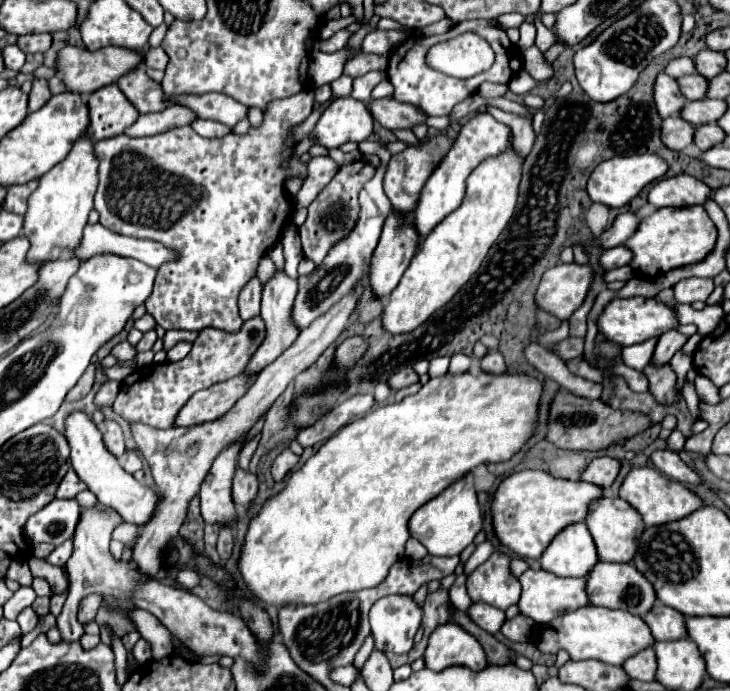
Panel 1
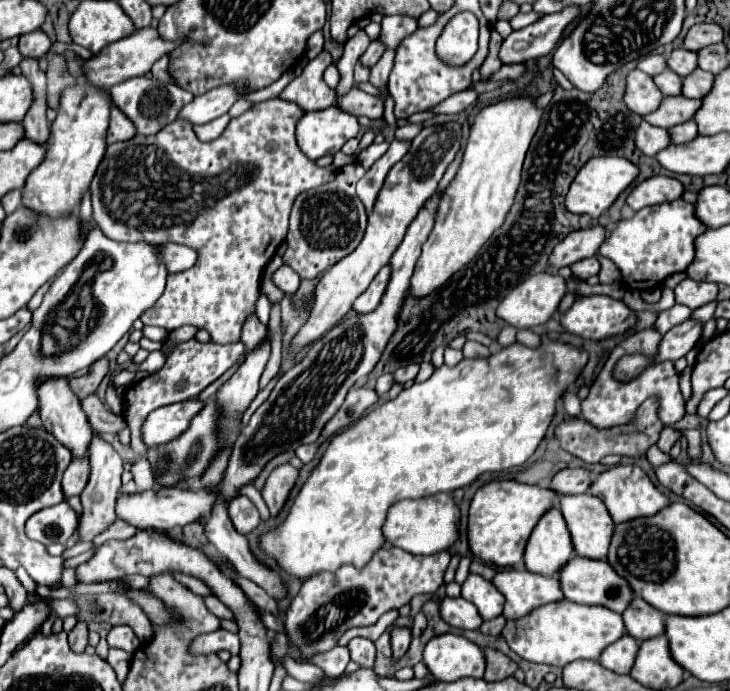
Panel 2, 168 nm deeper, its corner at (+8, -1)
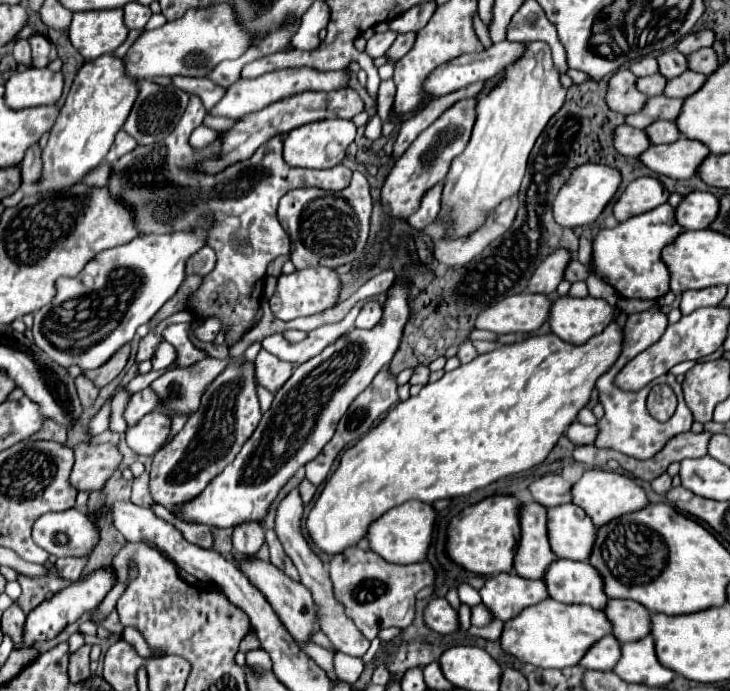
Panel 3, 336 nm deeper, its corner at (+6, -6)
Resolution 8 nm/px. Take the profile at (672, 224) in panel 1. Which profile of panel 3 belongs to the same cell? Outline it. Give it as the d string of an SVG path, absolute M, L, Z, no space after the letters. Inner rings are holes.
M662 204L646 214L634 216L616 228L604 228L594 238L594 272L616 288L622 298L658 300L670 288L670 270L662 260L662 250L682 234L676 222L676 208Z

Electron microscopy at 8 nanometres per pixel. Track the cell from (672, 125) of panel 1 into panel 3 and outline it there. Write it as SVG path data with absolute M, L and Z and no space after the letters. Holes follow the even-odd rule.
M624 124L624 126L618 126L618 130L616 130L614 146L620 154L638 158L640 154L644 154L652 146L652 142L644 130L634 130L632 126Z

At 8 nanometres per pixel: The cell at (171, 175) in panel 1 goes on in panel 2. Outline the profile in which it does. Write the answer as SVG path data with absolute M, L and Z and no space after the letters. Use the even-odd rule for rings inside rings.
M268 99L268 101L256 103L244 115L240 115L236 119L230 119L230 123L226 125L226 129L220 135L220 139L210 141L210 143L198 141L196 133L192 131L192 125L188 125L188 121L176 119L174 123L166 125L156 135L148 135L148 137L136 135L130 141L122 141L122 143L108 145L106 155L104 155L102 163L98 165L98 171L96 171L96 175L92 179L92 185L90 185L90 191L92 191L92 207L94 207L94 221L104 231L104 235L110 237L110 239L116 239L116 241L148 241L148 243L168 243L168 241L172 241L172 243L188 245L188 247L192 247L192 249L196 249L200 253L198 255L198 263L192 269L182 271L182 273L168 275L168 283L166 283L164 295L156 301L154 307L150 307L142 315L144 325L158 325L158 327L164 327L168 331L178 329L182 325L196 325L200 329L206 329L212 335L212 341L214 343L226 345L226 343L232 343L232 341L240 341L240 329L244 325L244 317L250 317L256 311L256 301L260 297L260 281L262 281L264 267L276 255L278 247L286 239L286 233L288 233L288 215L290 215L290 209L292 209L294 199L302 191L308 191L312 187L320 187L320 185L332 181L332 177L336 177L336 167L334 165L330 165L330 167L318 167L312 159L304 157L304 153L298 149L294 131L296 131L296 123L298 123L298 119L302 115L304 115L304 111L298 105L294 105L294 103L288 103L288 101L282 101L282 99Z

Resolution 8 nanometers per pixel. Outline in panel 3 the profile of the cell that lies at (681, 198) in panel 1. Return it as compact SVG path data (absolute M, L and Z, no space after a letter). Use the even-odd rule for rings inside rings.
M642 176L636 178L626 192L618 198L616 206L614 206L614 216L624 222L632 216L644 214L664 202L668 202L670 192L662 186L662 182L658 178L650 178L650 176Z

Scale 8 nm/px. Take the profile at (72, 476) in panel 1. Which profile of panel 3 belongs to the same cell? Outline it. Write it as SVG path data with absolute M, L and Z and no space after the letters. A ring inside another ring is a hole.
M80 444L74 448L74 454L76 464L70 476L70 484L78 492L100 490L122 460L118 448L112 444Z

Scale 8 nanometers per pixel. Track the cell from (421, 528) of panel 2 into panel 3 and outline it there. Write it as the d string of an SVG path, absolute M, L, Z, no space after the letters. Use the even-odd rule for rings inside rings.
M410 500L400 504L398 508L390 508L382 518L378 518L378 522L374 522L374 526L370 526L368 534L370 548L394 564L424 562L432 542L434 520L436 520L436 510L432 508L432 504L424 504L418 500Z

